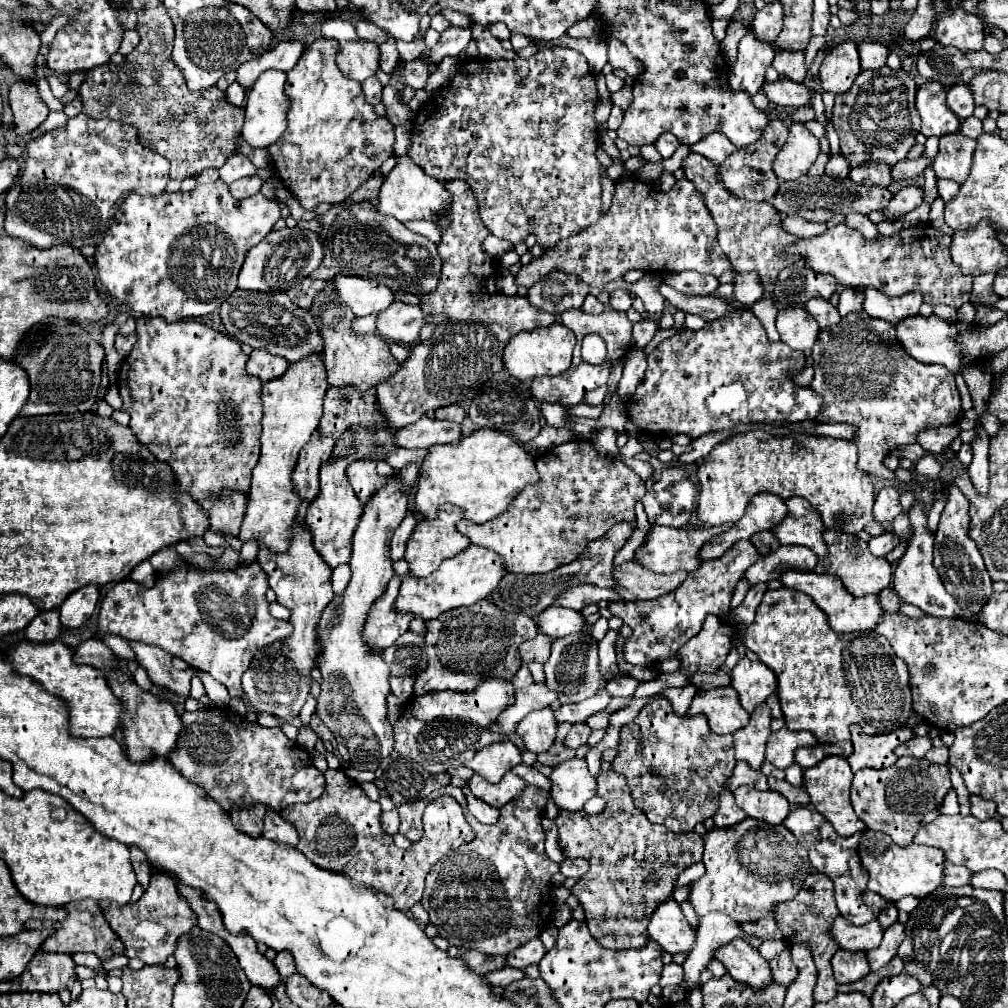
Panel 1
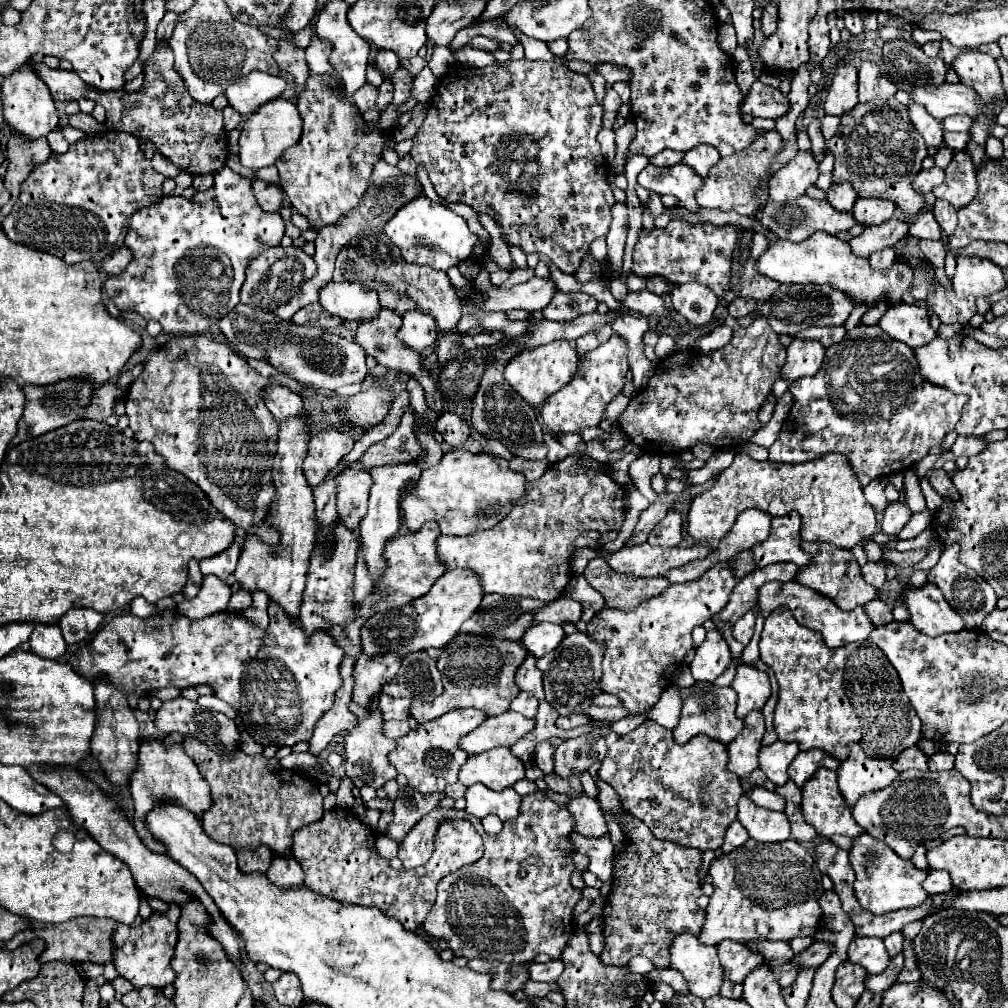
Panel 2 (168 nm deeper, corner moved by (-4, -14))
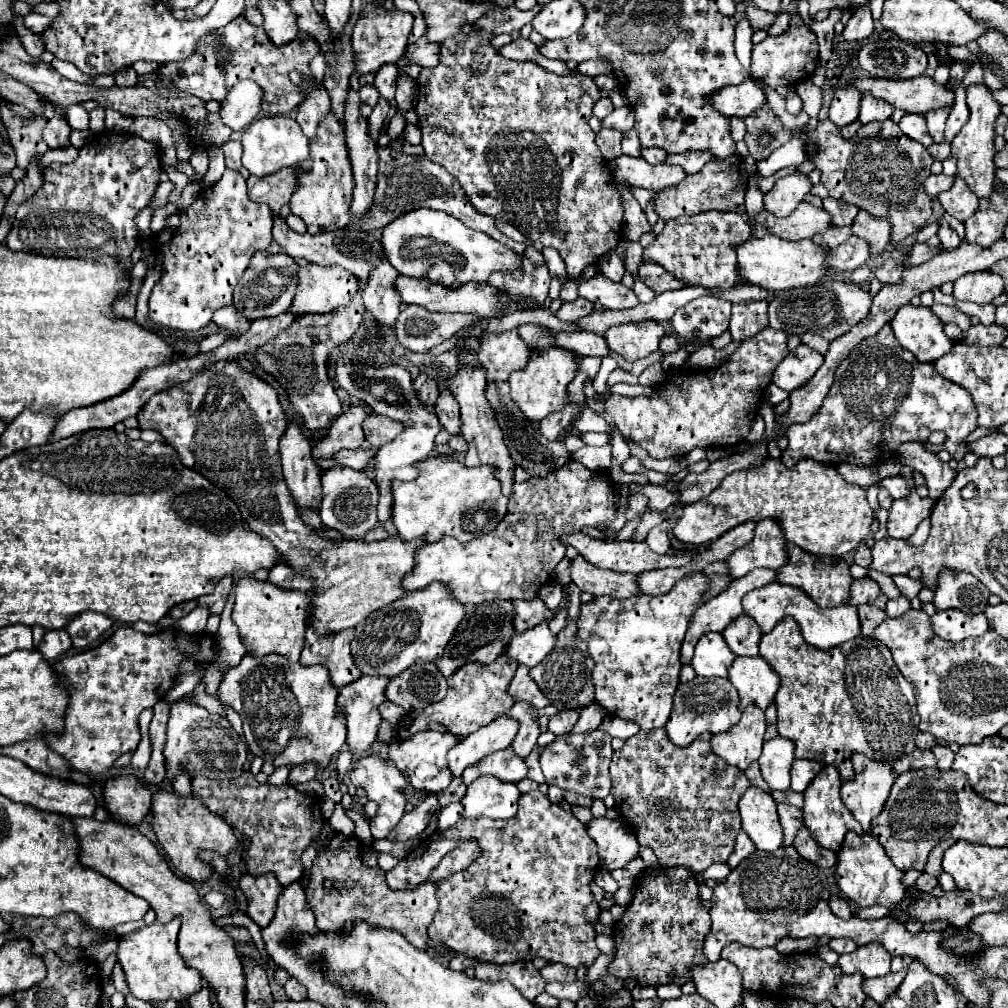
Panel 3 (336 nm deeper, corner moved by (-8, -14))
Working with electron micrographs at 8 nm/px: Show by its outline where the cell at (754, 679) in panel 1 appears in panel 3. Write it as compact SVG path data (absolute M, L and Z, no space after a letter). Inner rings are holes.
M737 656L729 666L729 680L739 692L739 708L755 704L765 710L779 690L779 676L761 656Z

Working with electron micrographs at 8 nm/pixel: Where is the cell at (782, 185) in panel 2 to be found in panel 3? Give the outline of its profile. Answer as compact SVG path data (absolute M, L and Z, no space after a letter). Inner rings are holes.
M789 174L775 182L775 186L765 194L765 210L775 216L789 216L811 190L811 182L805 174Z

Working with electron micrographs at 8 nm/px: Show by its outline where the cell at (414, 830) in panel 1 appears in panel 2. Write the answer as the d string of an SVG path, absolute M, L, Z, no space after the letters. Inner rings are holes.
M537 790L523 796L515 820L503 822L503 830L497 836L489 836L481 822L467 810L435 808L399 844L399 858L405 868L415 868L429 860L435 828L447 818L467 818L481 834L485 852L475 864L459 868L459 872L447 874L441 880L437 902L425 918L427 934L437 940L443 938L455 956L467 960L483 958L505 964L529 964L541 952L559 958L573 936L573 906L581 900L581 890L569 884L575 866L569 856L563 856L563 848L573 850L567 842L567 834L573 828L569 810Z

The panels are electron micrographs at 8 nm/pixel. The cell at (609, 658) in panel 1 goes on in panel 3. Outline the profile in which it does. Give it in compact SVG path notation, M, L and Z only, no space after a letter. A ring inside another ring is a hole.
M561 710L559 714L551 716L549 718L549 724L547 724L547 730L553 732L555 736L561 736L561 734L569 734L575 726L579 718L579 712L577 710Z

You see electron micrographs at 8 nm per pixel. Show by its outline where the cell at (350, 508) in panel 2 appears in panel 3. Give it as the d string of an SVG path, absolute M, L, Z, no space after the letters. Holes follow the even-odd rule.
M333 466L321 472L323 486L323 504L321 504L321 520L329 528L335 528L345 538L363 538L369 530L377 526L377 500L379 490L365 472Z

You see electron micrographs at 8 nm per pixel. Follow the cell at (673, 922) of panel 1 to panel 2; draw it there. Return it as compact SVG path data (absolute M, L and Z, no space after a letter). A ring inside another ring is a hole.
M689 932L675 934L669 946L671 968L679 970L687 984L689 992L701 1000L707 1000L719 994L721 986L721 964L717 958L717 946L707 948Z

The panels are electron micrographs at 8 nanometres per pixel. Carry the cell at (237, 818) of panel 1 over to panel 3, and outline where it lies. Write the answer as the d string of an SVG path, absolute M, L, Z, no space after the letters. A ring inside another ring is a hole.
M245 874L239 880L239 888L247 900L247 916L261 928L269 926L275 916L277 898L283 888L275 876L251 876Z

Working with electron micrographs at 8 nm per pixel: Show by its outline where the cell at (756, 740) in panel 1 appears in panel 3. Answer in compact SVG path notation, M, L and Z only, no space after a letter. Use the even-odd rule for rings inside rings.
M749 704L743 710L739 724L727 732L711 736L711 750L717 756L723 756L723 760L729 764L735 764L739 770L745 770L753 760L761 756L765 726L763 710Z

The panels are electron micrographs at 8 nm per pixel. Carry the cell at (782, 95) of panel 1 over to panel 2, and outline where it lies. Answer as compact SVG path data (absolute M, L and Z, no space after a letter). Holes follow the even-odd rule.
M759 80L753 82L749 96L743 100L743 114L775 120L787 112L789 112L789 102L783 100L781 90L765 86Z

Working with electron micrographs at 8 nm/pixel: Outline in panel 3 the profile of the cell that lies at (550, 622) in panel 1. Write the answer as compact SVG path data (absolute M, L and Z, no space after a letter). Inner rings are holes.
M543 620L539 626L515 634L505 646L505 656L515 660L517 664L533 668L547 656L547 652L551 652L551 644L555 644L555 640L557 638L551 634L547 622Z

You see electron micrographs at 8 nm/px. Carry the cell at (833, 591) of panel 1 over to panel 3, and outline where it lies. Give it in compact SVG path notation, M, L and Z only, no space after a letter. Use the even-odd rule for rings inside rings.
M767 584L767 588L751 590L747 596L743 596L743 612L757 622L763 634L771 632L771 628L775 628L775 624L781 618L791 616L799 624L799 630L805 642L821 650L829 650L847 640L853 640L861 632L857 608L851 608L847 604L841 604L837 608L819 608L817 604L811 604L811 600L803 596L803 592L799 592L797 588L787 588L785 584Z

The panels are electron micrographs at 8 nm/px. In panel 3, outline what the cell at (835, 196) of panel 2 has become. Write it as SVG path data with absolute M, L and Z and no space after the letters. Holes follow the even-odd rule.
M831 198L823 200L823 210L827 210L827 214L831 216L831 228L851 226L857 216L857 208L853 204L831 200Z

